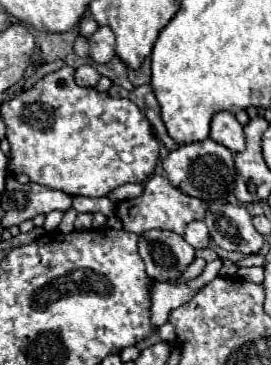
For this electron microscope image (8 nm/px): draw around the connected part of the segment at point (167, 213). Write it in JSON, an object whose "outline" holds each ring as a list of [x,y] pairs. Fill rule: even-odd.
{"outline":[[[154,175],[144,185],[144,195],[140,199],[128,199],[128,201],[116,203],[116,217],[122,221],[122,229],[128,233],[140,235],[150,229],[168,229],[168,231],[176,231],[178,235],[182,235],[190,221],[204,219],[206,209],[208,209],[206,201],[184,195],[180,189],[172,187],[166,177]]]}

